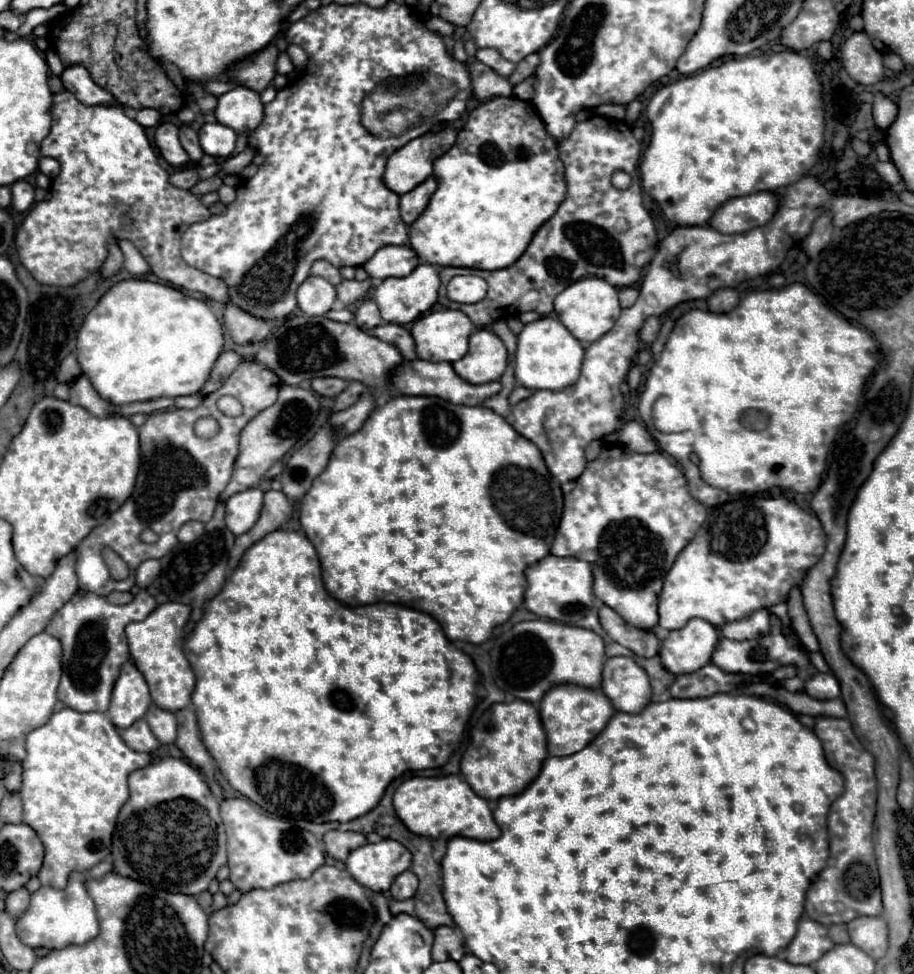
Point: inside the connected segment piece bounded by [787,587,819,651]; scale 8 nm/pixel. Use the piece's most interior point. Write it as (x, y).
(797, 614)

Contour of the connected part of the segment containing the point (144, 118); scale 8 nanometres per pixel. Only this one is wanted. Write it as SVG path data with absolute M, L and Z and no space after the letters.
M141 109L135 115L135 121L143 127L155 127L159 123L159 111L155 109Z

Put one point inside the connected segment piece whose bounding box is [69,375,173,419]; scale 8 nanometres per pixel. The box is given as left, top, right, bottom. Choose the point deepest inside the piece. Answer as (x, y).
(82, 393)

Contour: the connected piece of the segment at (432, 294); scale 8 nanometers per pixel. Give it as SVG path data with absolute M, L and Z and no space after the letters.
M421 263L411 275L407 277L389 277L385 279L379 287L375 287L375 303L379 307L379 313L385 321L389 323L397 323L397 325L407 325L411 321L415 321L419 315L423 315L425 311L429 311L435 301L437 301L437 291L439 291L439 273L437 267Z

